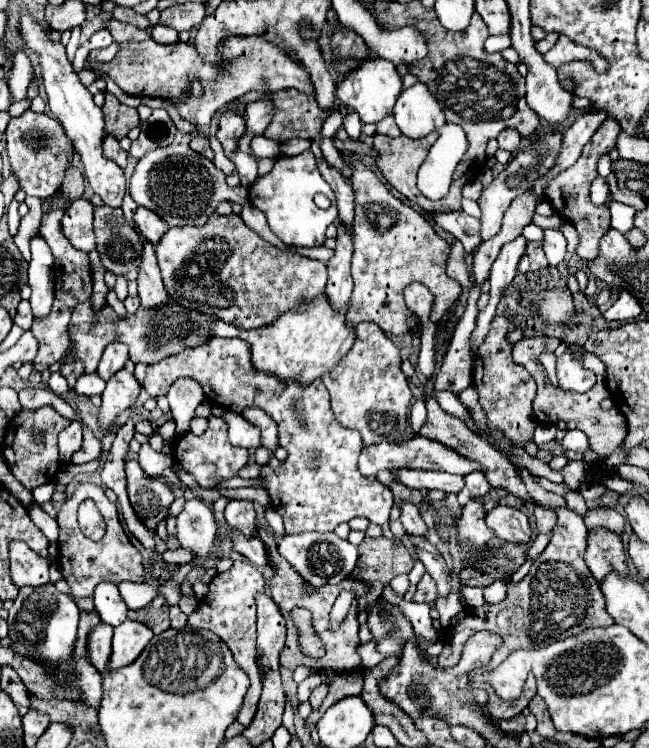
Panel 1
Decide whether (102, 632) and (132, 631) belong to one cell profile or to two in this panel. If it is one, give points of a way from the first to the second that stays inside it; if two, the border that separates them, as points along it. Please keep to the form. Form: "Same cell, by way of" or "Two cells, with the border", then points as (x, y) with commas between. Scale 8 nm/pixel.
Two cells, with the border (105, 671), (105, 665), (107, 665), (109, 660), (109, 653), (111, 653), (114, 628)

